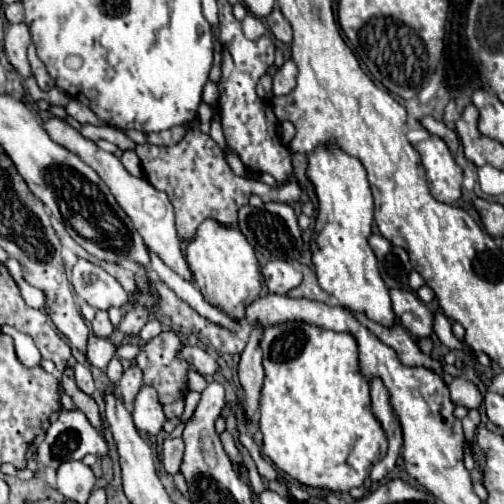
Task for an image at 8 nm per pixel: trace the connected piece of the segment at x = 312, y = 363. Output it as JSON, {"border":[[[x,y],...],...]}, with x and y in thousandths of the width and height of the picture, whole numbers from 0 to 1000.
{"border":[[[567,637],[532,645],[516,688],[524,696],[528,736],[516,784],[516,855],[524,863],[520,899],[536,907],[556,935],[599,962],[663,978],[714,966],[734,938],[734,923],[770,891],[770,871],[734,808],[734,756],[714,736],[702,665],[651,657],[603,637]]]}

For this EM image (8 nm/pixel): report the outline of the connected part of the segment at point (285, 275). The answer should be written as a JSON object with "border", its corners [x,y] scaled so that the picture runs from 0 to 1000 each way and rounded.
{"border":[[[563,514],[532,518],[520,530],[520,550],[524,550],[536,581],[552,581],[552,585],[567,585],[575,573],[583,573],[599,562],[599,542]]]}

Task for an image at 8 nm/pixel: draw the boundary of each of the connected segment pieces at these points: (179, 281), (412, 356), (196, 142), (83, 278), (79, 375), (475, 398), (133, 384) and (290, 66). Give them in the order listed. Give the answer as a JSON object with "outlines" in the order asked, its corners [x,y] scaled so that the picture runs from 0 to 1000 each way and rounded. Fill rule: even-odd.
{"outlines":[[[[294,494],[294,502],[298,502],[298,530],[313,542],[313,550],[357,589],[357,593],[365,593],[381,613],[389,613],[401,629],[409,629],[409,633],[417,633],[417,637],[425,637],[425,641],[437,641],[437,645],[444,645],[444,649],[476,649],[464,633],[452,633],[452,625],[444,625],[444,617],[437,617],[437,613],[429,613],[429,609],[421,609],[417,601],[409,601],[405,597],[405,589],[397,585],[397,573],[389,569],[389,565],[381,565],[377,558],[369,558],[369,554],[361,554],[357,546],[349,546],[333,526],[325,526],[325,518],[310,506],[310,502],[302,502],[298,494]]],[[[694,617],[734,661],[742,661],[762,685],[778,688],[790,704],[790,712],[798,716],[798,724],[806,728],[857,728],[857,732],[873,732],[869,716],[861,716],[857,708],[841,704],[829,688],[821,669],[813,669],[813,661],[798,649],[798,645],[778,645],[778,649],[762,649],[738,633],[730,633],[722,621],[714,617]]],[[[385,248],[369,264],[369,272],[341,292],[313,292],[313,288],[286,284],[286,288],[270,288],[266,300],[278,312],[278,327],[282,327],[290,359],[306,375],[325,379],[333,387],[349,427],[349,454],[365,482],[377,482],[385,474],[389,454],[405,435],[425,435],[444,450],[468,450],[472,415],[492,403],[496,387],[560,383],[560,403],[583,403],[595,395],[591,363],[563,363],[540,375],[520,359],[480,355],[464,347],[444,315],[440,296],[393,248]]],[[[171,514],[151,518],[139,538],[139,558],[155,589],[187,613],[214,617],[218,609],[242,609],[254,601],[254,581],[242,573],[242,565],[202,530]]],[[[151,720],[151,724],[147,724],[147,744],[151,744],[151,764],[155,764],[167,780],[183,784],[183,780],[187,780],[187,752],[183,752],[183,740],[179,740],[179,724],[171,724],[171,720]]],[[[921,748],[897,752],[897,760],[889,760],[889,772],[893,772],[897,800],[901,804],[917,804],[925,812],[944,812],[960,796],[960,788],[952,784],[948,768],[937,756],[925,756]]],[[[262,724],[246,736],[242,752],[234,756],[234,772],[238,772],[238,784],[242,784],[254,815],[262,815],[262,800],[266,800],[270,780],[278,776],[278,768],[282,768],[282,736],[274,724]]],[[[579,117],[563,121],[563,129],[544,145],[544,188],[571,188],[587,173],[587,129]]]]}

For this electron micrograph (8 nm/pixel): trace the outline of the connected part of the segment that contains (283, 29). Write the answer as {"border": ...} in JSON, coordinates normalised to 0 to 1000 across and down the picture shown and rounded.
{"border":[[[552,14],[540,18],[540,26],[528,34],[528,42],[532,42],[532,54],[536,54],[536,62],[544,65],[548,77],[556,77],[560,85],[575,85],[579,81],[579,54],[563,38],[563,30],[556,26]]]}

